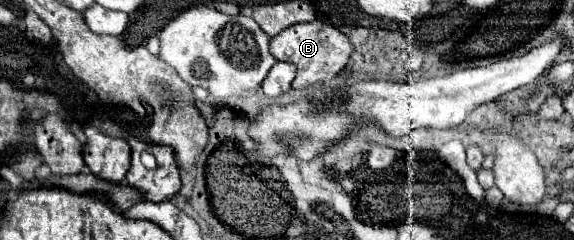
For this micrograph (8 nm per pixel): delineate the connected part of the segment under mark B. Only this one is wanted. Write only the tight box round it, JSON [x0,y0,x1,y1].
[270,20,354,90]

